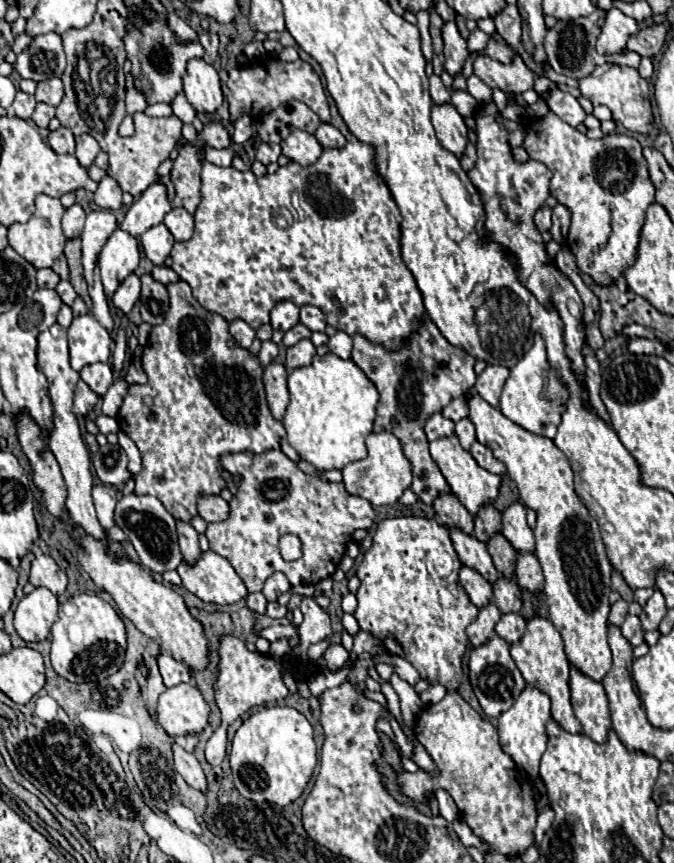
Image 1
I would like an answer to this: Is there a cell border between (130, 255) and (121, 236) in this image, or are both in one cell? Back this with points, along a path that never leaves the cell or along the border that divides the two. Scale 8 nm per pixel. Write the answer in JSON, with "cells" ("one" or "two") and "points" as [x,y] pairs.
{"cells":"one","points":[[126,246]]}

